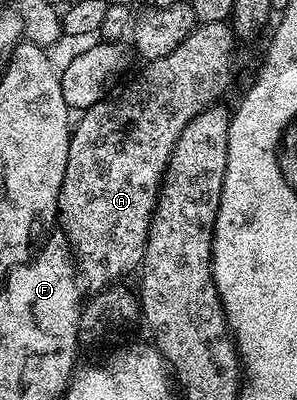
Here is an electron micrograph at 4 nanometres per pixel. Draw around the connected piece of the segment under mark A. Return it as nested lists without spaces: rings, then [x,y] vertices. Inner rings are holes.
[[[228,22],[202,23],[193,28],[179,49],[171,49],[167,57],[152,60],[146,66],[149,68],[130,87],[122,86],[112,97],[106,97],[94,107],[86,107],[80,112],[81,120],[78,123],[76,120],[69,136],[67,169],[59,189],[57,210],[80,278],[88,290],[90,287],[90,292],[100,293],[107,285],[124,280],[121,279],[124,275],[132,271],[134,274],[140,268],[149,236],[149,223],[157,208],[161,180],[165,177],[171,153],[185,126],[200,111],[224,100],[221,98],[233,79],[233,43],[235,32]]]

